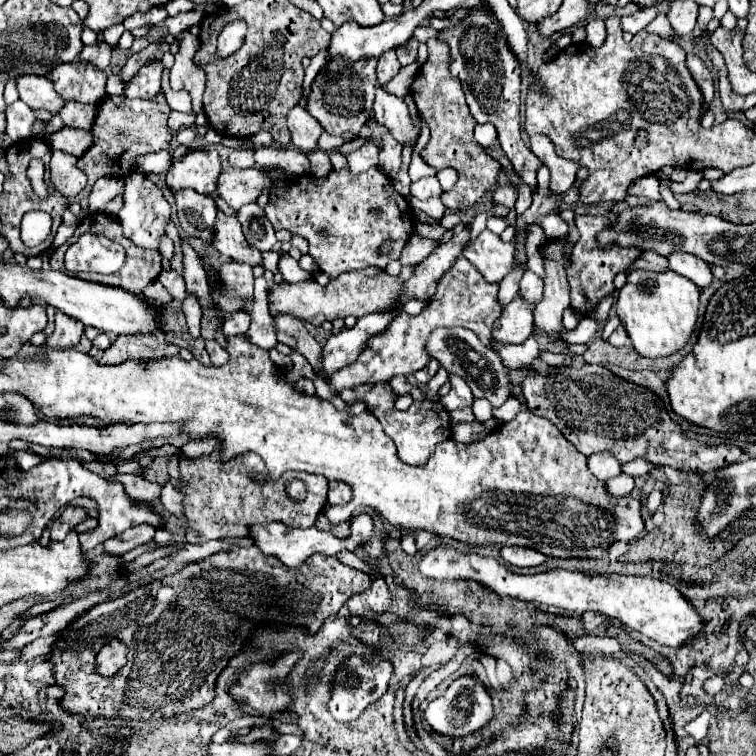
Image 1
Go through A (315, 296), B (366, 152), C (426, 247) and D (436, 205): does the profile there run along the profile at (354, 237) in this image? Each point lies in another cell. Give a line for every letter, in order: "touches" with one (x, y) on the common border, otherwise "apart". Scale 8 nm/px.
A: touches (358, 270)
B: touches (360, 172)
C: touches (407, 241)
D: touches (410, 206)

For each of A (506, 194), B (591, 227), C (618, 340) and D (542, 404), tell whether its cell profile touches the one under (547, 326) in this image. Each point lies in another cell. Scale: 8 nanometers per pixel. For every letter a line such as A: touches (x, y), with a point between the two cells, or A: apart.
A: apart
B: touches (566, 275)
C: apart
D: apart

